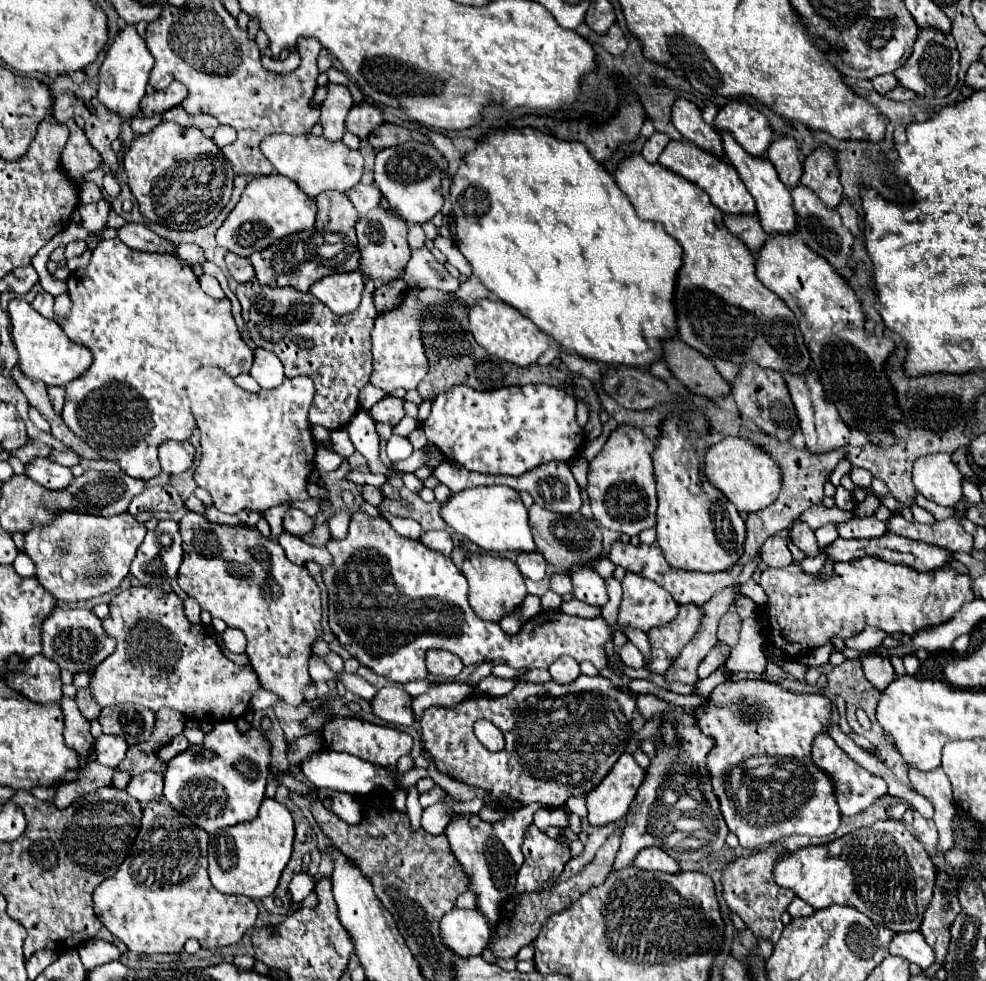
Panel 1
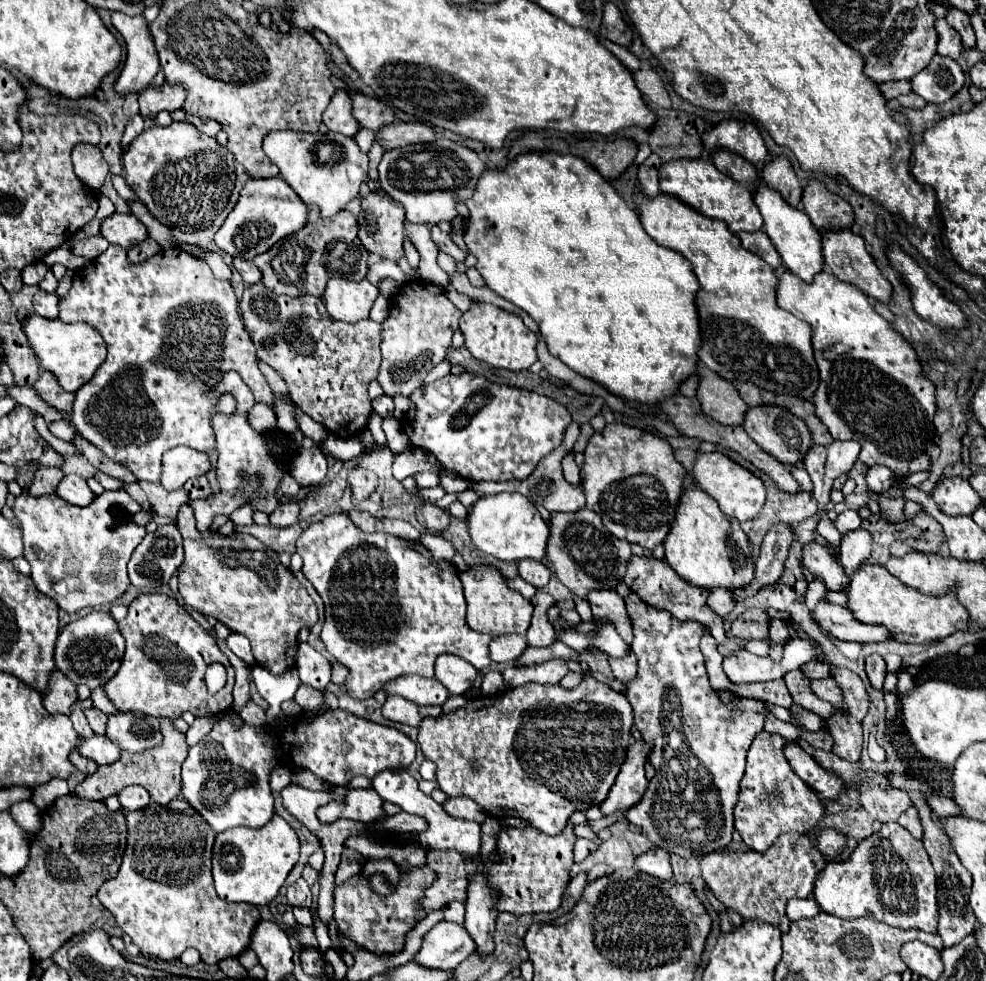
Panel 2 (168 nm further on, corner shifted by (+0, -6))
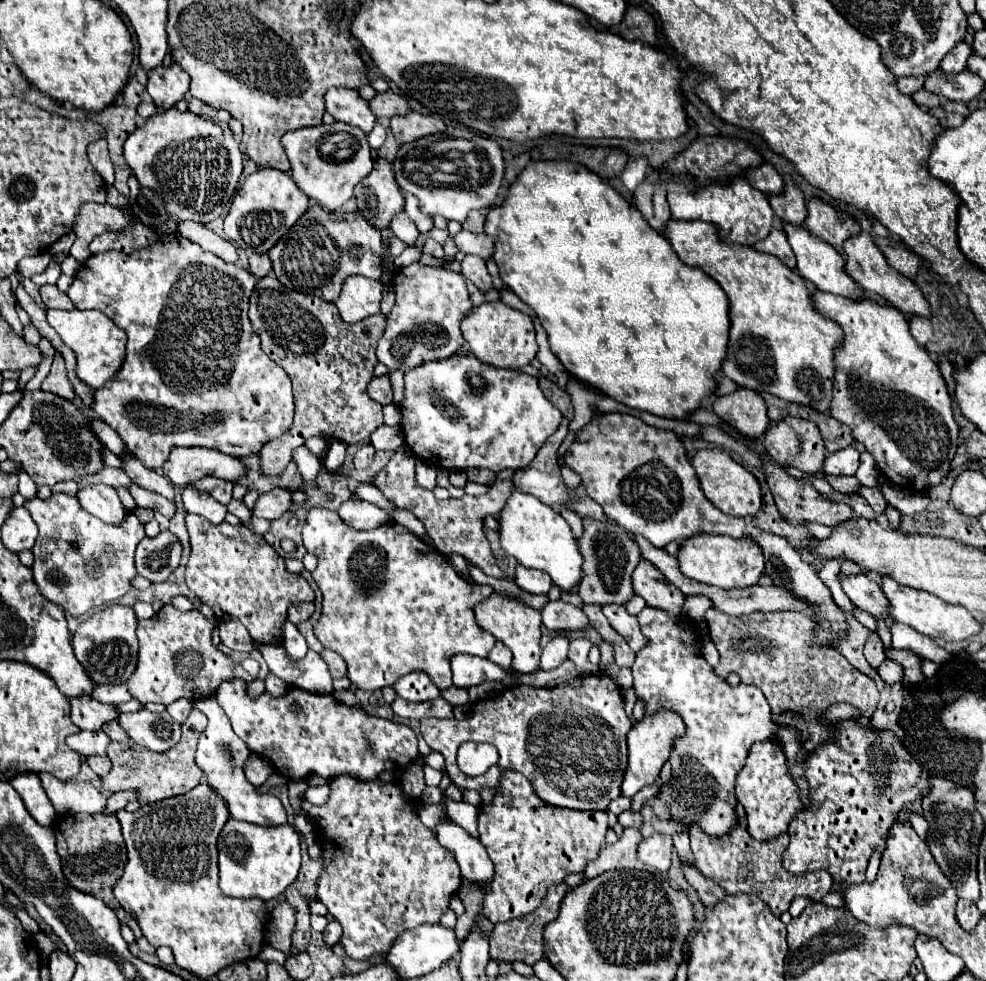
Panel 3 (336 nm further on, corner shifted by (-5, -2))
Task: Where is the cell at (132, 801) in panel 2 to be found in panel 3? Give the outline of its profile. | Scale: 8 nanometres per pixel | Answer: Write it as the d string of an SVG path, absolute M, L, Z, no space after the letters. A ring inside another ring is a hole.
M120 791L116 795L110 795L104 813L108 813L108 815L110 813L116 813L118 809L124 809L132 801L138 801L138 791Z

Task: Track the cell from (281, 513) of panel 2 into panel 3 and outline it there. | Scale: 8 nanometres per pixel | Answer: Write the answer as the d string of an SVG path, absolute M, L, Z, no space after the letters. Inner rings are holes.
M276 487L276 489L272 489L270 493L260 495L260 499L258 499L258 503L256 503L254 515L272 521L272 519L278 519L278 517L282 517L284 513L288 513L290 507L292 507L292 493L286 491L286 489Z

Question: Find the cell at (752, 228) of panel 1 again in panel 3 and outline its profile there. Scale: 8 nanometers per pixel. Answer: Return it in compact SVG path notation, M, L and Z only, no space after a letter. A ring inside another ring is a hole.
M774 227L766 239L754 243L754 249L778 257L790 269L796 267L796 257L794 257L794 253L792 253L792 249L790 249L790 245L786 241L786 235L784 235L784 231L780 227Z

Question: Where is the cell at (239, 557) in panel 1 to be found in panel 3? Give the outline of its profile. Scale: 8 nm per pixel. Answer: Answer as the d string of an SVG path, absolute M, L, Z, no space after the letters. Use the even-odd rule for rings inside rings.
M186 515L186 529L192 545L186 563L188 589L216 613L218 621L240 621L256 643L282 645L282 627L288 607L314 601L314 591L308 581L302 575L288 573L284 559L264 537L244 525L232 527L224 521L214 527L198 515Z

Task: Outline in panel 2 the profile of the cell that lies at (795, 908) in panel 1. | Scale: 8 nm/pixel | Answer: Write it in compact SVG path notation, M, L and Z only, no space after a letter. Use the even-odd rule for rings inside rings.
M807 897L807 899L791 899L787 903L787 917L791 921L803 919L803 917L815 917L817 913L821 913L821 907L815 903L813 897Z

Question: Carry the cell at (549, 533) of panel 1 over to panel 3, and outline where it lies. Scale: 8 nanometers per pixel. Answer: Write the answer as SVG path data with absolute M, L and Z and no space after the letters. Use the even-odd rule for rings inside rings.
M582 519L584 533L578 539L578 549L584 559L582 563L582 583L578 583L578 595L584 603L626 603L634 591L630 583L630 575L634 567L640 561L638 545L634 543L634 537L618 527L614 521L596 521L596 519Z

